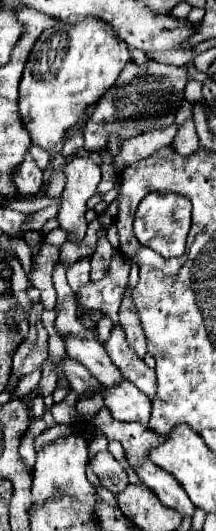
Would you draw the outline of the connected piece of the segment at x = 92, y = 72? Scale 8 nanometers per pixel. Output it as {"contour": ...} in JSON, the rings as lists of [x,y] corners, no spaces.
{"contour":[[[85,18],[73,24],[73,28],[49,30],[41,34],[29,54],[29,60],[25,64],[23,78],[19,84],[19,114],[25,122],[27,132],[31,134],[31,140],[39,144],[43,150],[51,150],[63,138],[65,130],[73,128],[79,122],[83,110],[89,104],[97,102],[115,84],[115,80],[119,78],[127,62],[129,62],[129,50],[125,42],[121,42],[121,38],[113,34],[113,28],[107,22],[101,22],[97,18]]]}

